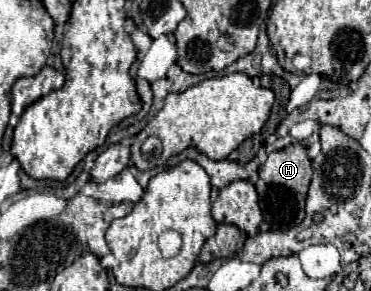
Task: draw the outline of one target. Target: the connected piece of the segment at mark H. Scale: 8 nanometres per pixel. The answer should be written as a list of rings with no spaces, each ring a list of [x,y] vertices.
[[[290,144],[282,150],[268,154],[266,162],[260,168],[260,180],[256,182],[256,190],[260,196],[264,222],[272,230],[290,230],[304,220],[304,202],[310,180],[312,180],[312,166],[306,156],[306,146]]]

